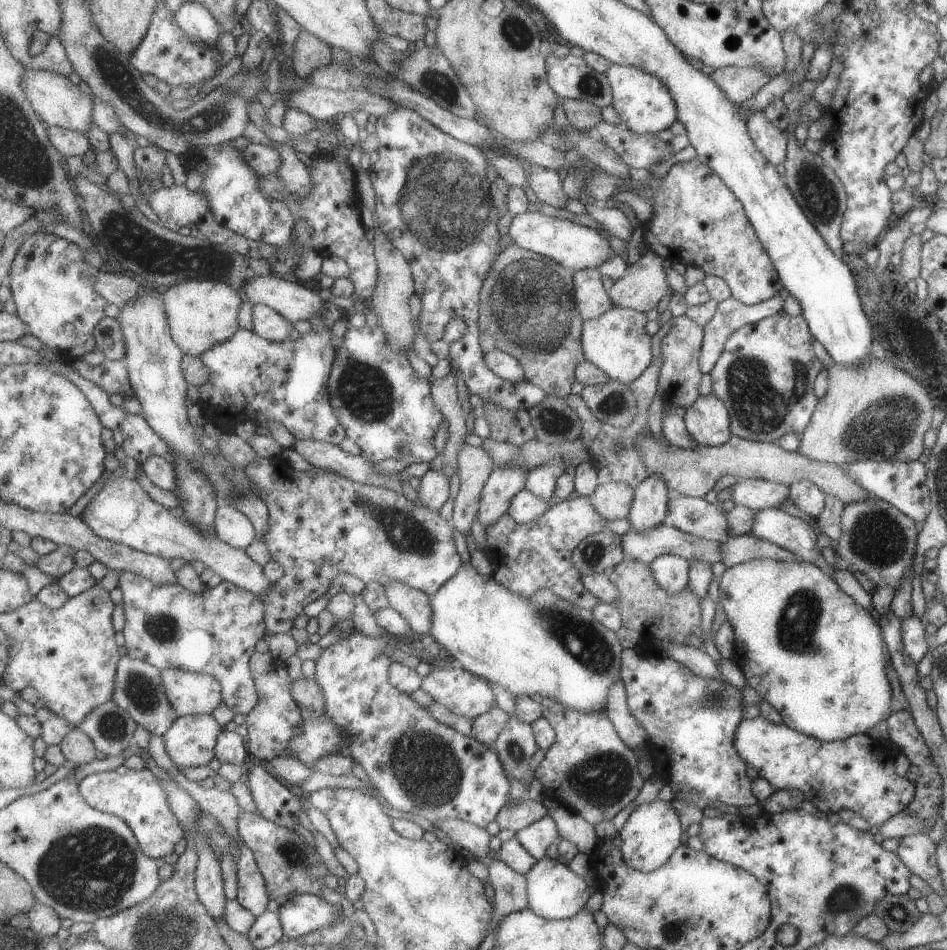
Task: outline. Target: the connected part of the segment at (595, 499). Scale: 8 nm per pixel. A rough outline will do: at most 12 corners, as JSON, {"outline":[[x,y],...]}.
{"outline":[[611,481],[587,498],[604,519],[629,514],[632,488]]}

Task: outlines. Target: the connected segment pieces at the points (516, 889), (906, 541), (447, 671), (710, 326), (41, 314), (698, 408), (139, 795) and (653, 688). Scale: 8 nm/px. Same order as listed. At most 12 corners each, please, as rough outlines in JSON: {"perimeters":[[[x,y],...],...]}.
{"perimeters":[[[505,861],[486,864],[496,890],[490,932],[530,908],[528,878]],[[881,499],[846,504],[838,569],[895,592],[912,518]],[[460,665],[430,671],[422,689],[472,720],[495,706],[489,680]],[[778,294],[747,306],[729,297],[702,326],[698,367],[708,373],[727,337],[782,310]],[[39,232],[9,274],[30,334],[71,362],[110,304],[77,245]],[[712,392],[682,415],[699,445],[730,439],[727,407]],[[121,765],[80,782],[87,802],[123,817],[160,861],[185,839],[147,768]],[[647,641],[627,708],[678,806],[755,804],[741,691]]]}

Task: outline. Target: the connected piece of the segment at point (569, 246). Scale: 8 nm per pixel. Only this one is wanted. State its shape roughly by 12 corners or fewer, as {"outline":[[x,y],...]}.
{"outline":[[539,214],[515,216],[514,244],[569,270],[618,256],[595,229]]}

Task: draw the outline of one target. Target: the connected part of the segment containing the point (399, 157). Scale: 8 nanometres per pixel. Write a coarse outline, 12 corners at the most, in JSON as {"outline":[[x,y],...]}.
{"outline":[[410,107],[379,117],[375,211],[413,271],[420,334],[467,332],[469,394],[527,411],[479,336],[504,251],[487,154]]}

